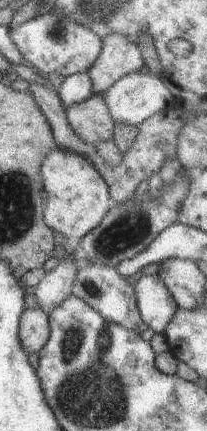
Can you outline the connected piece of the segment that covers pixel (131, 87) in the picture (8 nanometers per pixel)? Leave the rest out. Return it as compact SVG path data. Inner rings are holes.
M147 69L119 78L103 96L114 123L122 123L131 128L138 128L141 122L165 110L168 103L176 102L164 82Z

